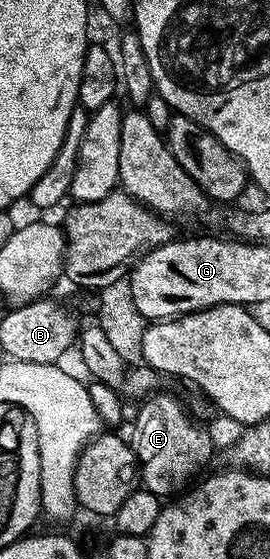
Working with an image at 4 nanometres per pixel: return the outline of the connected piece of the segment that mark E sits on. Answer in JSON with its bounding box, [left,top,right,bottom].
[129,393,213,498]

